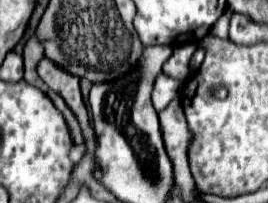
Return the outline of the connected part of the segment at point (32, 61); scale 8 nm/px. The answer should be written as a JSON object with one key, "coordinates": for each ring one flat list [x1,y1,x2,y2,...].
{"coordinates":[[30,37,30,41,28,41,26,47,24,47,24,81,28,81,30,85,42,89,48,97,52,97,52,93,48,93,46,85,40,81,40,77,38,77,38,73,36,73,36,65,38,65,38,61,40,61,42,57,44,57,44,53,42,53,40,41,38,41,36,37]]}

